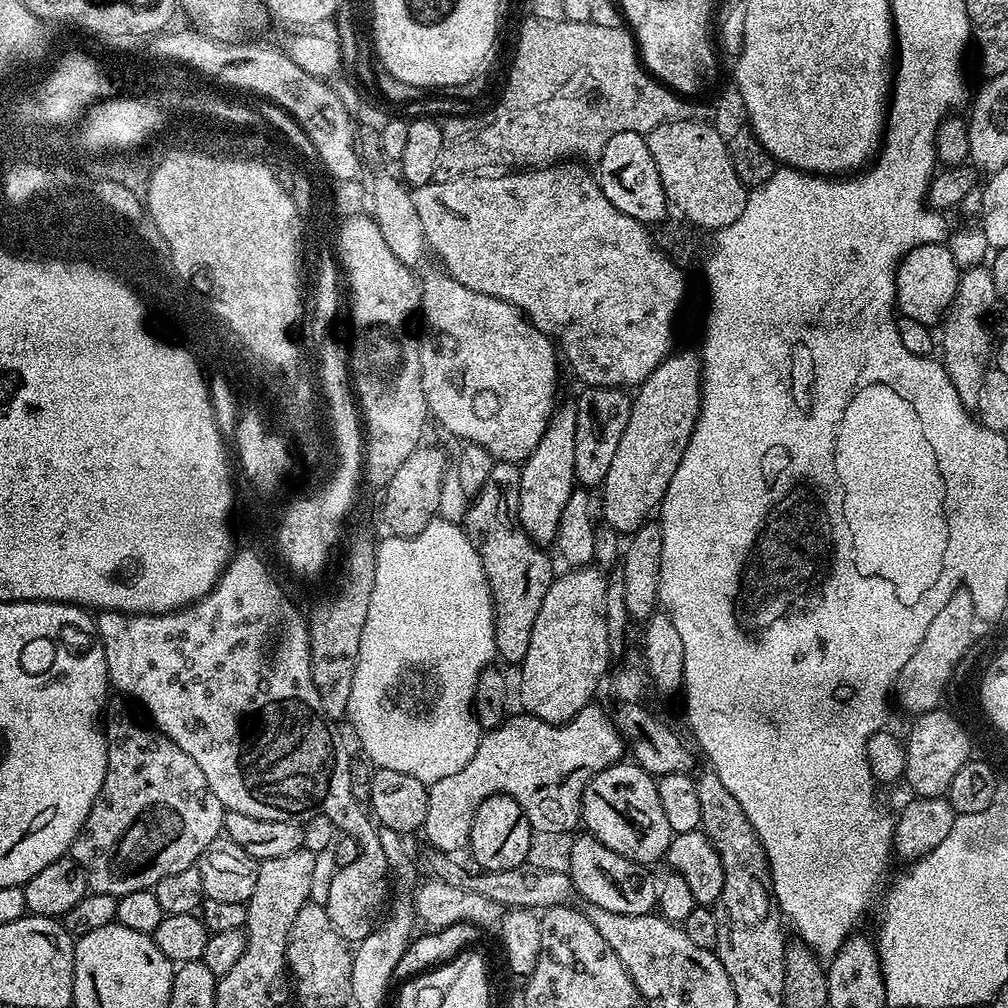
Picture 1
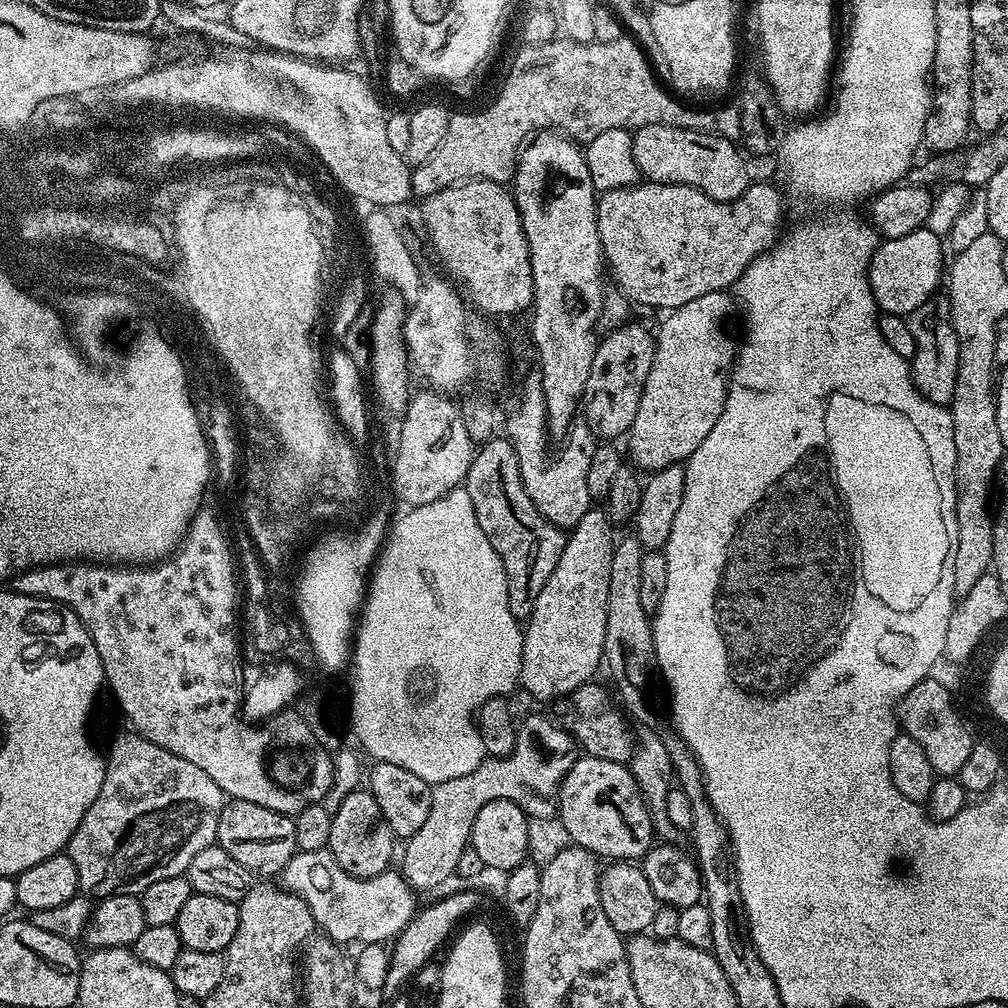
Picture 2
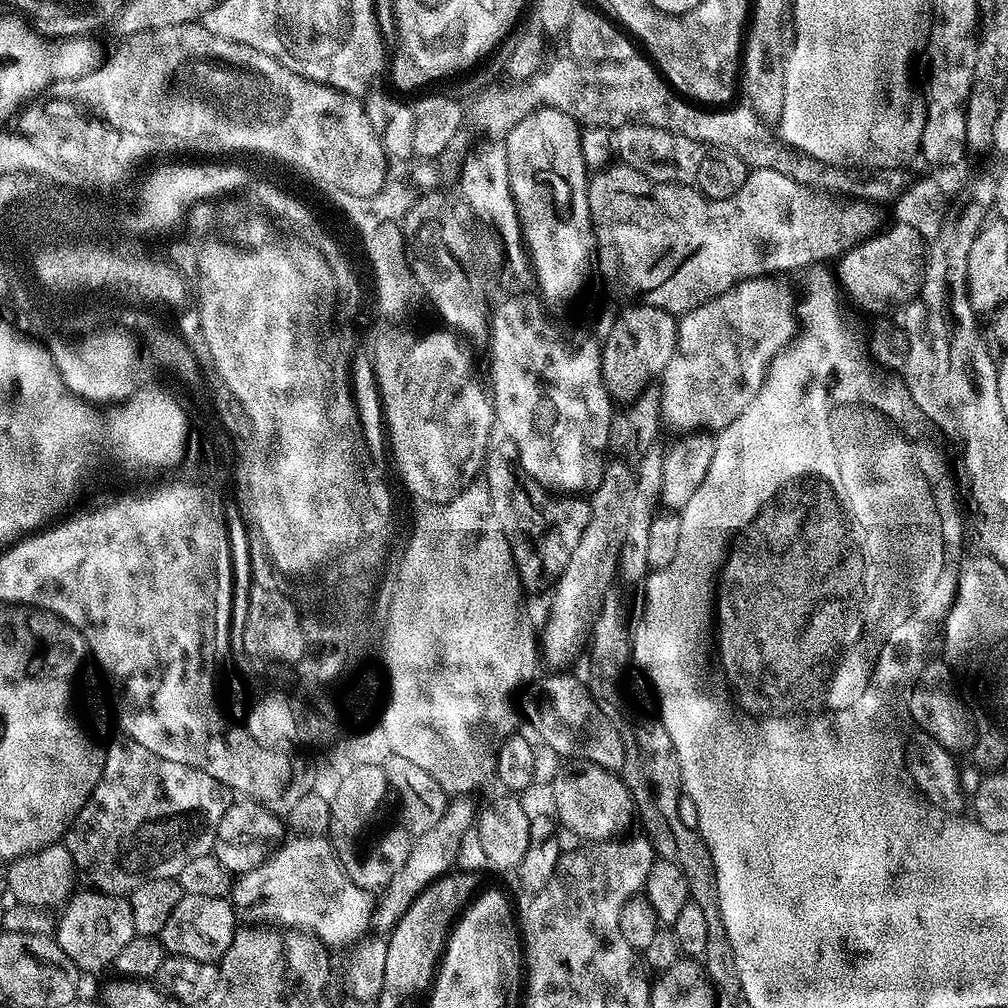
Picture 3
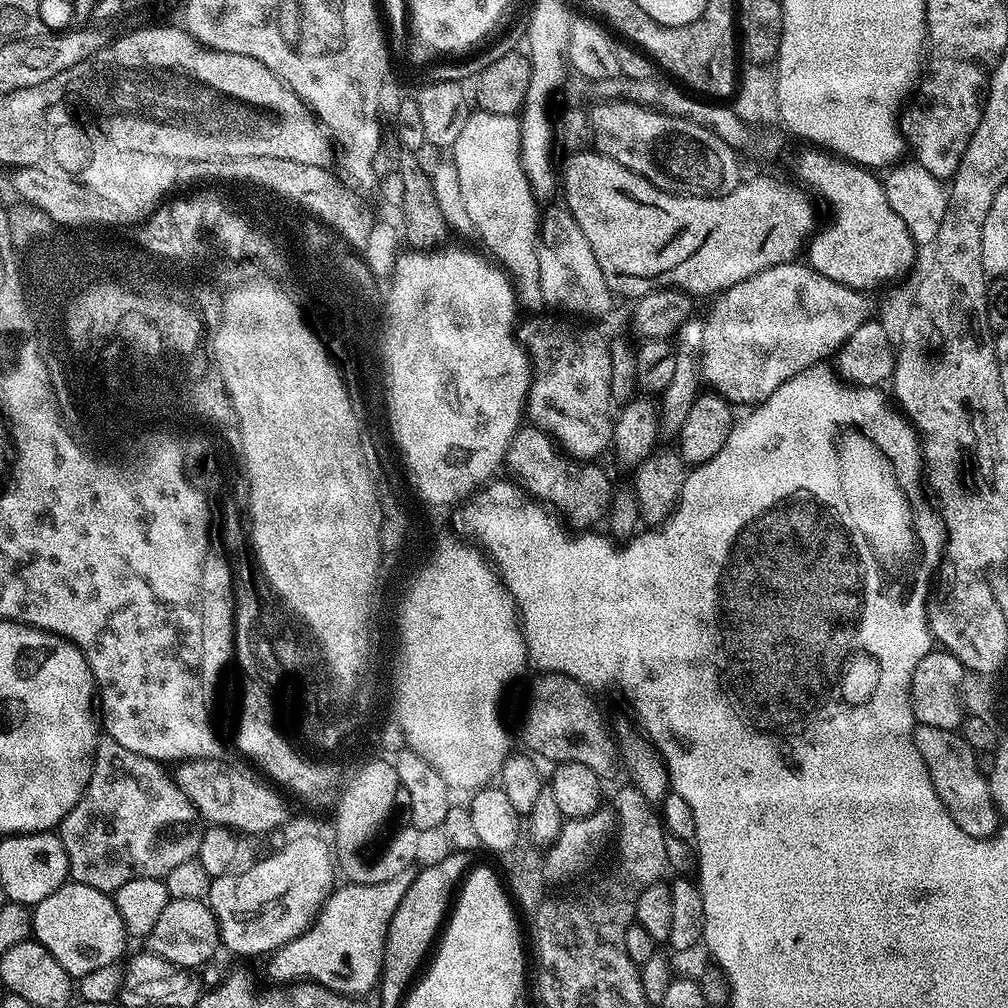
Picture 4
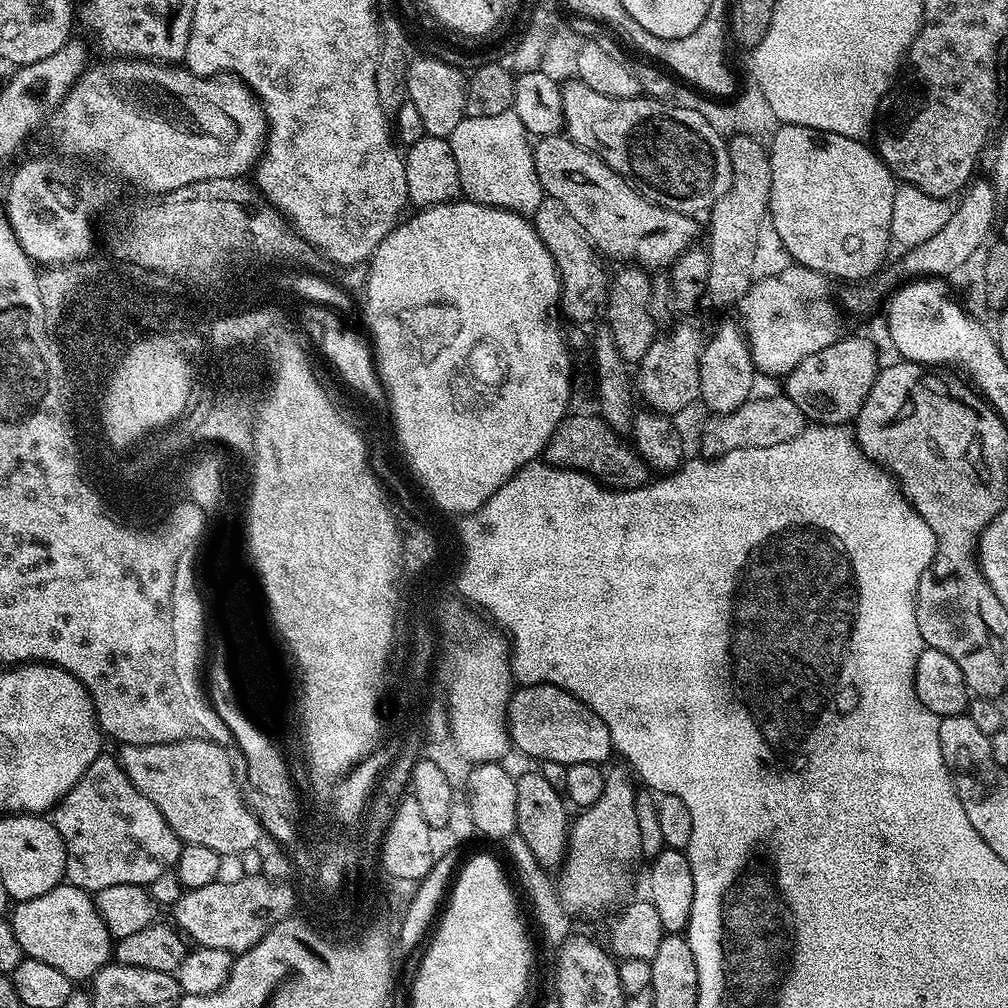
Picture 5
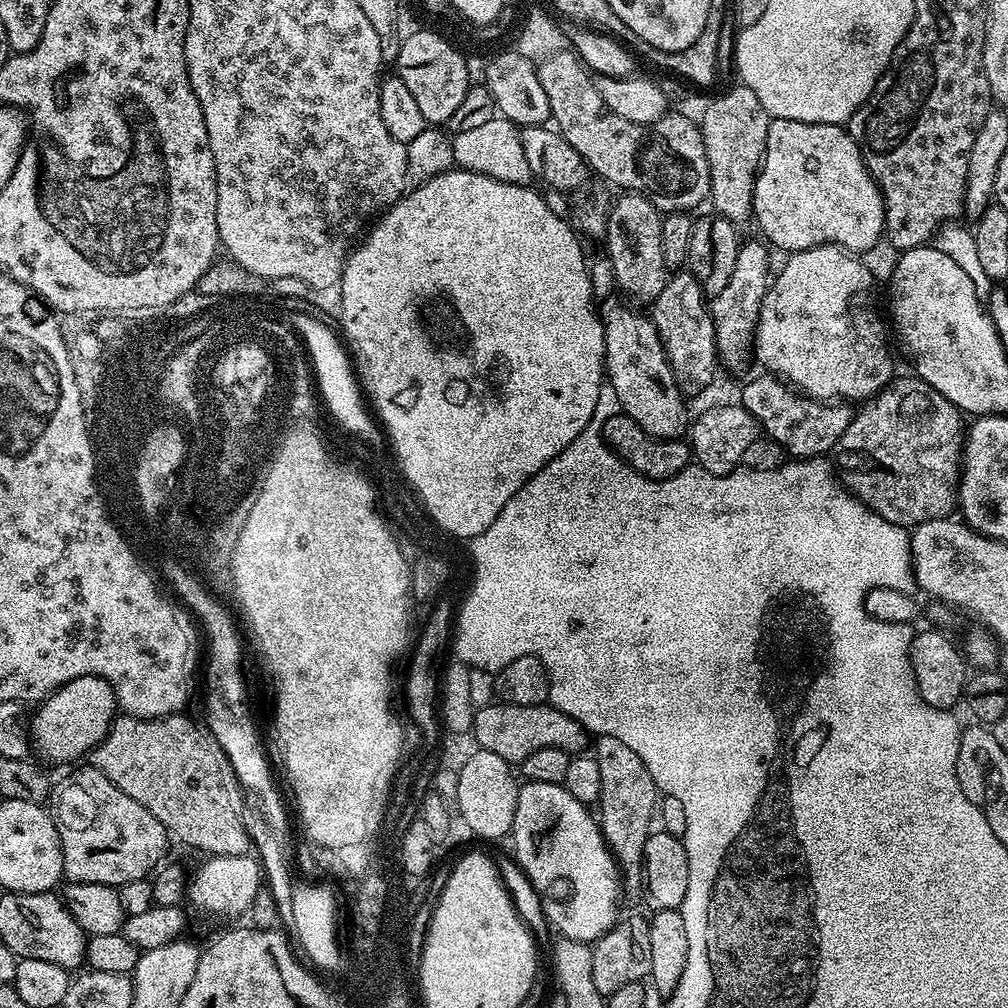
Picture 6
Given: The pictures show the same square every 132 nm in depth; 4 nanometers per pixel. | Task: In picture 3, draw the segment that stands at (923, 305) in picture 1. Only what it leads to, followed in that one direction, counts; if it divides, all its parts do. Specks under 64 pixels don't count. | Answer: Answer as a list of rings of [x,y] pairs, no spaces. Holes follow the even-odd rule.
[[[899,222],[892,225],[883,232],[877,231],[867,239],[861,240],[849,252],[839,257],[840,284],[844,292],[860,308],[868,312],[880,312],[876,314],[888,314],[891,308],[899,309],[907,305],[908,301],[917,299],[920,294],[920,283],[924,280],[924,261],[926,259],[926,241],[917,230]]]

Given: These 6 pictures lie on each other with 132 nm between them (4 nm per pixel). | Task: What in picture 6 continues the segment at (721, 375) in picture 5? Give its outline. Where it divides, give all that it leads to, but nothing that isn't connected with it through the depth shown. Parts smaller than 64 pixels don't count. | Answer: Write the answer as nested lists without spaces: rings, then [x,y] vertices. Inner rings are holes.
[[[745,239],[738,250],[738,258],[734,258],[734,274],[730,274],[730,282],[726,282],[722,294],[711,297],[710,311],[716,335],[716,355],[721,369],[729,368],[732,372],[740,372],[748,363],[753,363],[752,335],[764,296],[770,287],[770,273],[773,271],[771,254],[773,255],[769,245],[763,239]]]

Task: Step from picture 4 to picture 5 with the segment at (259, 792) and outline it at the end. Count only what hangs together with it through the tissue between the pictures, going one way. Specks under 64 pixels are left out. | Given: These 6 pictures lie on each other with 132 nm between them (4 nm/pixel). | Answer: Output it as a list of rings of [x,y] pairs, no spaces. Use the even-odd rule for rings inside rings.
[[[175,740],[165,744],[125,744],[118,759],[136,789],[158,810],[184,844],[206,846],[221,858],[239,857],[257,847],[262,829],[236,785],[229,749],[212,740]]]

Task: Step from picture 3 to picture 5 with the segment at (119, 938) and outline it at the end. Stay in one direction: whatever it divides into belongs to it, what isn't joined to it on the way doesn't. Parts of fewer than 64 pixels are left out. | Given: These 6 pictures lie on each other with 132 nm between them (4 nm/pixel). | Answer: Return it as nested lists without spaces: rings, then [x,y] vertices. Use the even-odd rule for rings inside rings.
[[[61,882],[46,894],[38,894],[38,898],[19,901],[11,909],[10,923],[27,959],[46,962],[46,966],[62,970],[73,982],[91,981],[97,970],[109,963],[114,952],[114,938],[102,922],[93,897],[67,882]]]

